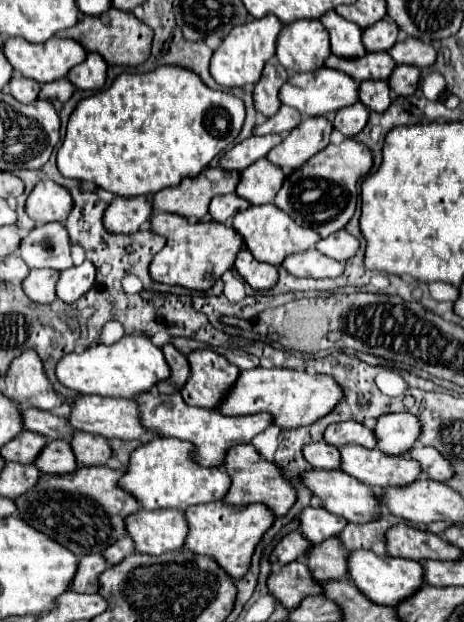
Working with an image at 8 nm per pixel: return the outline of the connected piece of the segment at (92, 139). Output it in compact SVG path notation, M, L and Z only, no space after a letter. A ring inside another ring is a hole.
M163 67L143 75L123 73L105 91L79 101L71 113L65 141L57 151L57 167L63 177L89 181L119 197L155 195L177 185L185 177L197 177L213 157L235 145L245 121L245 105L239 97L209 89L199 75L187 69Z

